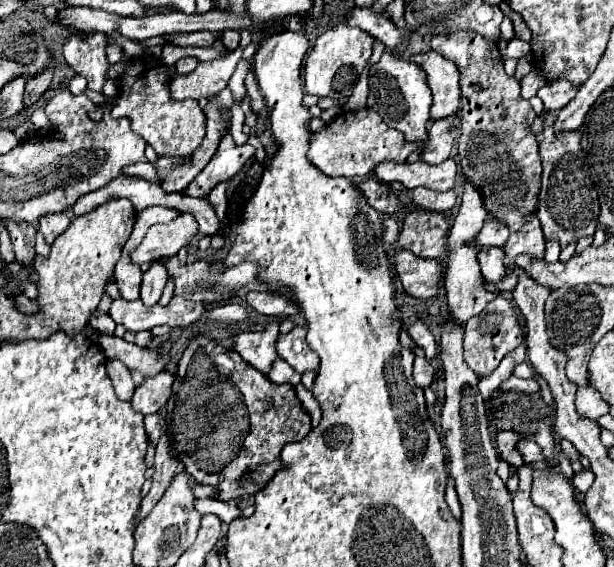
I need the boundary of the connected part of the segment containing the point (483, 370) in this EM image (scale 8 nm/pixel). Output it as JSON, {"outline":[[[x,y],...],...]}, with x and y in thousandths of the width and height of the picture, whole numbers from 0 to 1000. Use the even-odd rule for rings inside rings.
{"outline":[[[809,524],[803,527],[790,549],[783,549],[780,556],[767,559],[761,570],[757,570],[757,586],[754,596],[756,612],[756,635],[767,644],[770,654],[777,654],[777,665],[787,668],[787,665],[796,665],[813,637],[829,623],[836,619],[839,612],[845,612],[852,605],[852,584],[849,584],[849,573],[842,566],[842,552],[836,549],[836,538],[826,524]]]}

